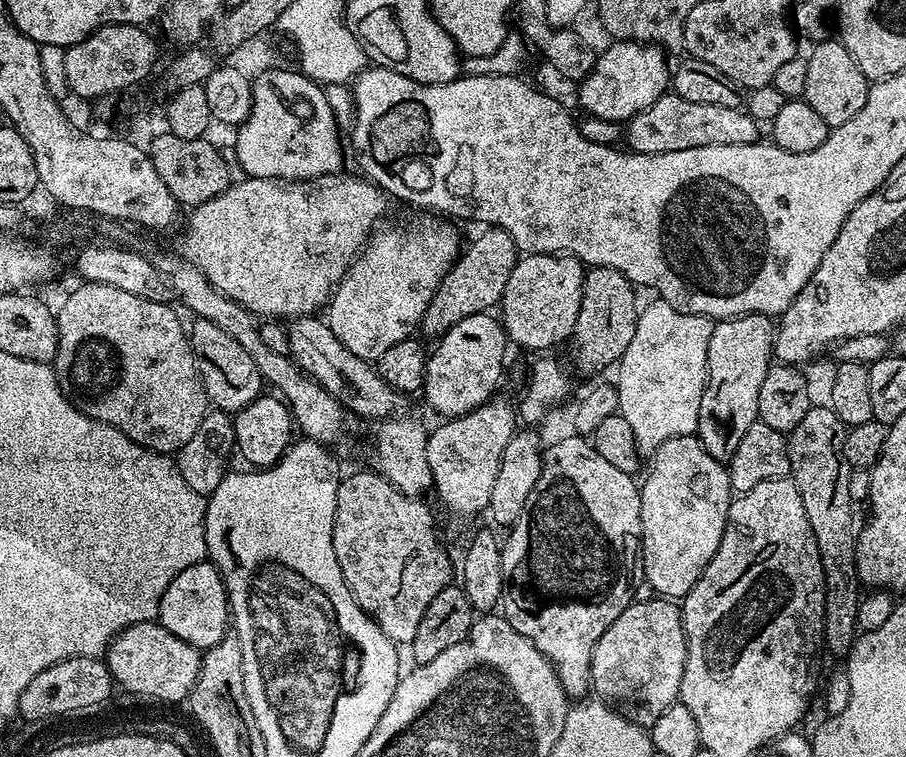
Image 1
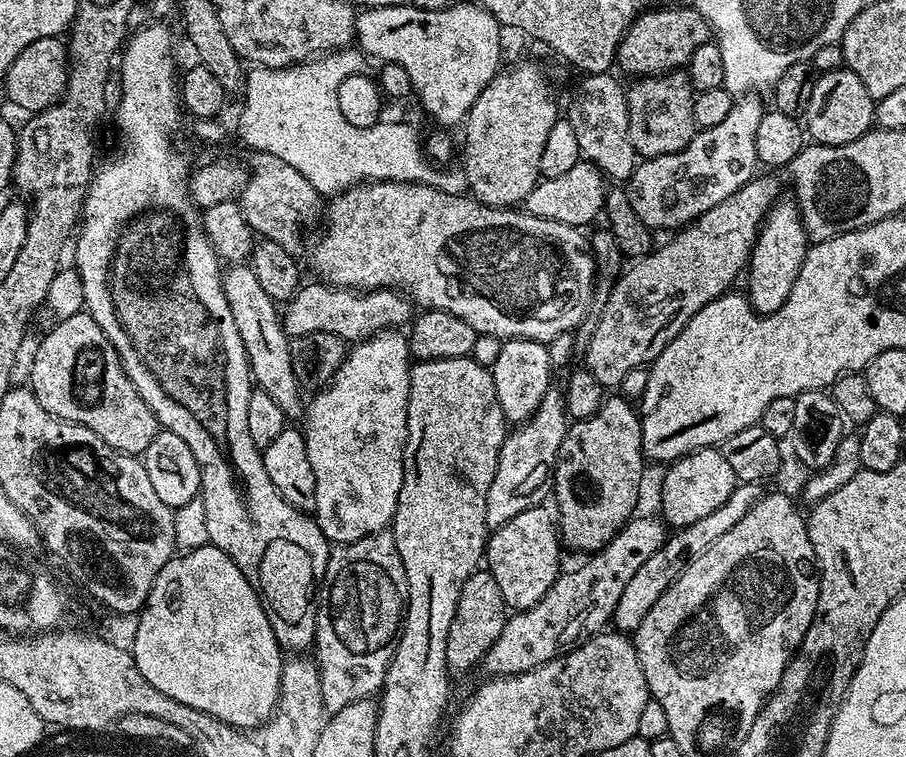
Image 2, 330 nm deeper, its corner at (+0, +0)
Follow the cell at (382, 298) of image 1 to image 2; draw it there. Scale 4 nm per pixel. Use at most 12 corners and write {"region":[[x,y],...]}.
{"region":[[407,335],[353,343],[307,401],[314,519],[385,531],[404,477]]}

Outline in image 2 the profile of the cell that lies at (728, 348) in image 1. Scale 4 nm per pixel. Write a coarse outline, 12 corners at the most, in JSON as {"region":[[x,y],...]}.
{"region":[[795,199],[778,200],[746,265],[746,295],[769,316],[809,247]]}

